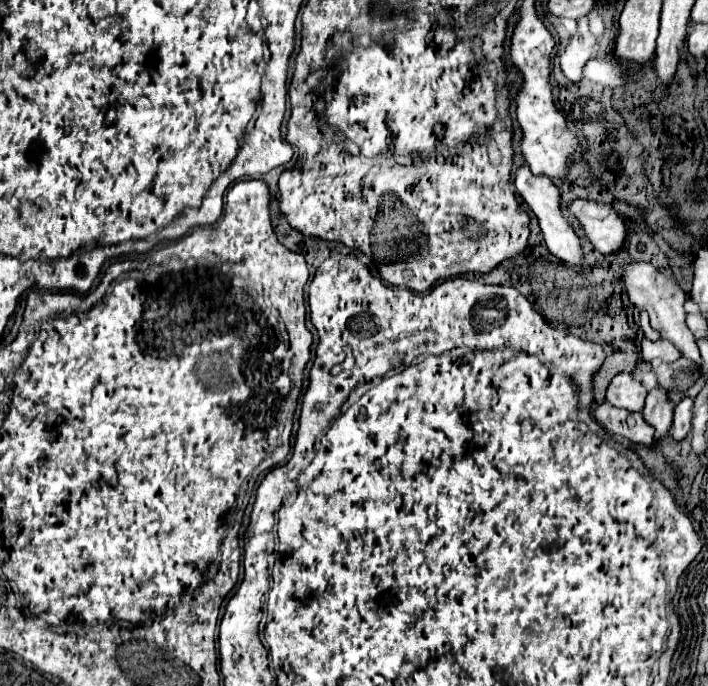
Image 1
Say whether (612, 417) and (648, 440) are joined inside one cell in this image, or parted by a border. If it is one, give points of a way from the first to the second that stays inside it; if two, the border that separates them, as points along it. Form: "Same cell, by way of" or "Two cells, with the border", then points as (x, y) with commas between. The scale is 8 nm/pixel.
Same cell, by way of (623, 431)

